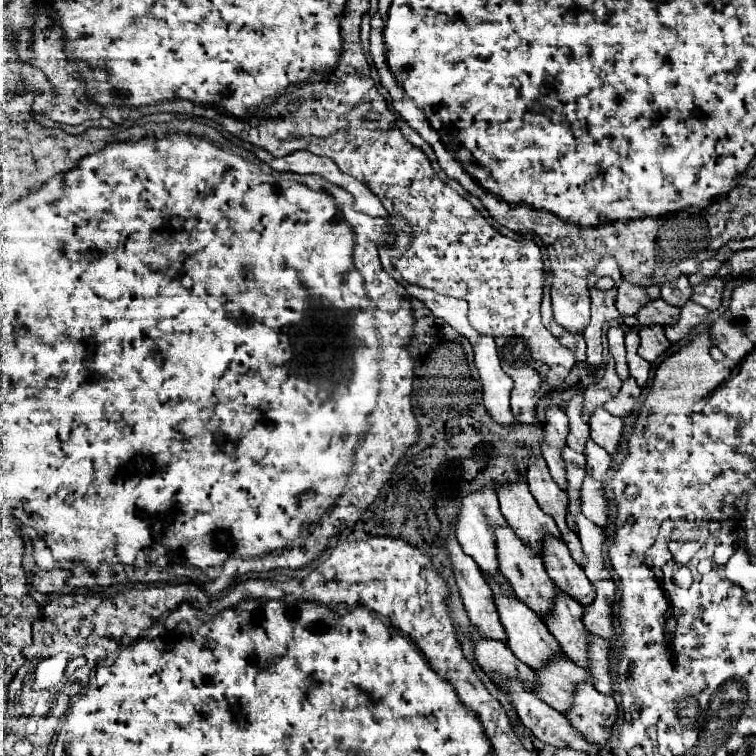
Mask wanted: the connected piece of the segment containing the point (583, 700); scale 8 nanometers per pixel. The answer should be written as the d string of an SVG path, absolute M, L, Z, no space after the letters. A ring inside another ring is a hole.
M578 683L572 697L574 701L564 717L588 743L604 745L618 715L614 697L598 693L590 683Z

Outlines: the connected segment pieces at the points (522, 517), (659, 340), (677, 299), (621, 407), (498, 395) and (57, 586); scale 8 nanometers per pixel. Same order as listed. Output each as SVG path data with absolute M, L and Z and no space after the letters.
M524 479L496 483L496 495L500 501L500 511L506 517L508 525L516 529L520 537L526 537L534 549L538 549L538 541L542 533L560 535L552 517L548 517L532 497L528 483Z
M644 325L640 327L638 335L640 335L638 353L642 355L642 359L650 363L654 363L670 347L670 341L664 337L662 325Z
M682 275L676 281L662 283L660 293L662 293L662 299L668 301L670 305L682 305L682 301L690 299L690 283L688 283L688 277Z
M628 377L628 379L622 381L622 387L620 387L618 395L604 403L604 409L610 411L616 417L624 417L624 415L628 415L636 409L638 401L640 401L640 395L642 395L642 389L636 385L634 377Z
M480 335L478 343L474 345L474 361L476 361L476 369L480 371L482 397L484 397L486 411L500 425L514 425L516 419L510 411L510 401L508 401L512 381L500 367L494 337Z
M66 569L36 571L32 577L32 585L40 593L58 593L68 577L70 577L70 571L66 571Z

